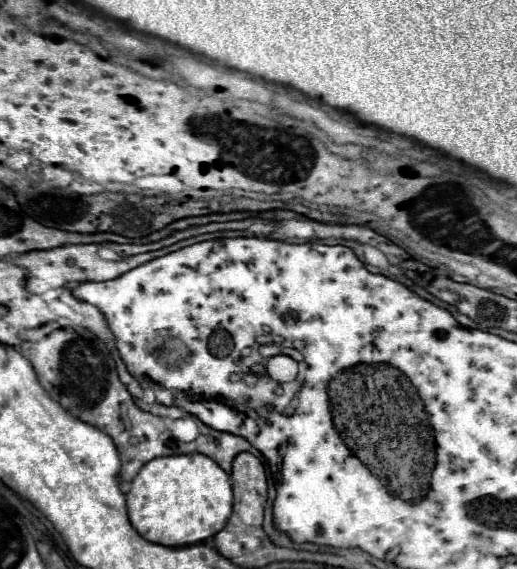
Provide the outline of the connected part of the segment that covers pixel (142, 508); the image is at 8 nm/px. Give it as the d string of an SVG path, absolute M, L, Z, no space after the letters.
M202 453L192 455L172 455L172 457L156 457L148 461L138 475L132 479L132 489L126 493L128 499L128 515L132 527L150 543L182 547L202 543L208 537L214 537L226 525L232 513L232 485L230 477L218 463Z

